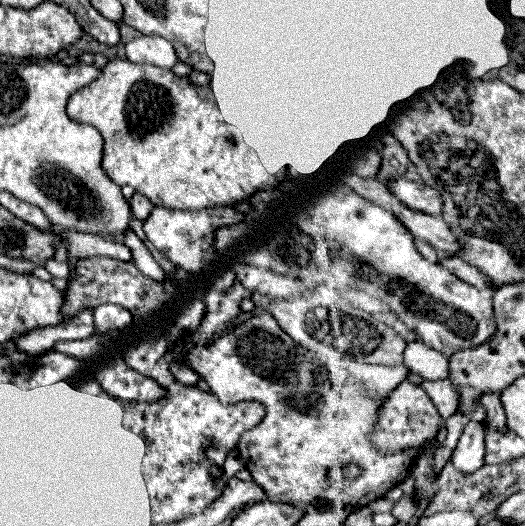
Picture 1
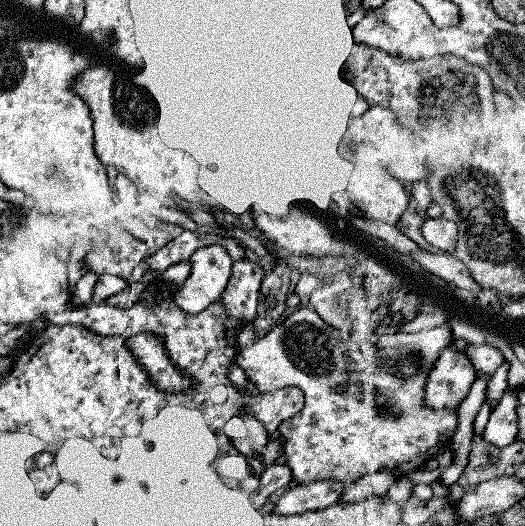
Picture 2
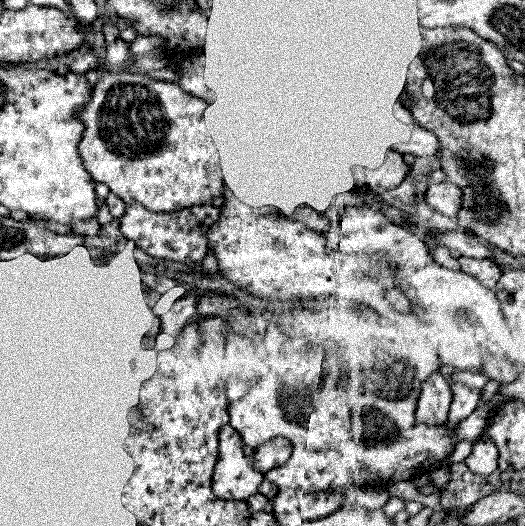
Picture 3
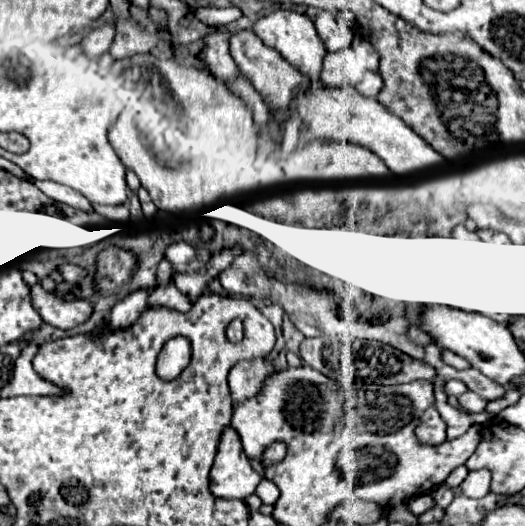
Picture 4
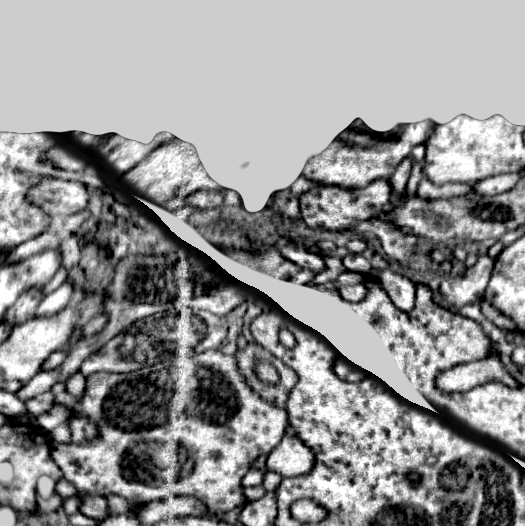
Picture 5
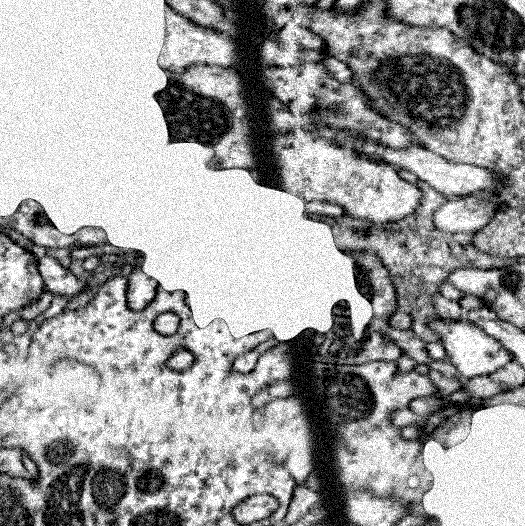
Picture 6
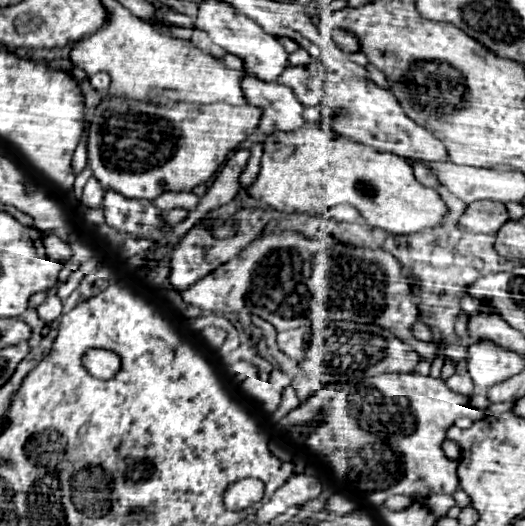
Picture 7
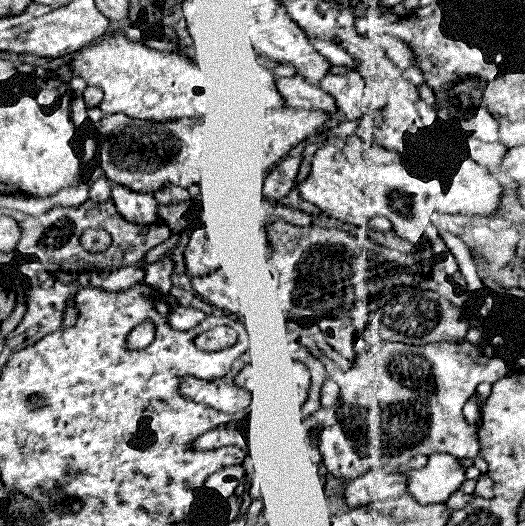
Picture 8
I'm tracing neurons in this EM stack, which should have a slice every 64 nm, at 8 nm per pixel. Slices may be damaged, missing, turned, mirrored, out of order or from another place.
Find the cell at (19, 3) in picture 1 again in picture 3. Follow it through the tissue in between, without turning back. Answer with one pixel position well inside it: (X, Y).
(18, 0)

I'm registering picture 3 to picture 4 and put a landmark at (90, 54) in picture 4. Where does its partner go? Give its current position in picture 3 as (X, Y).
(83, 73)

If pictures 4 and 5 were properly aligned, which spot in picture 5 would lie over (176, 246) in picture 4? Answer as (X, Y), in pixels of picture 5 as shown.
(353, 256)

